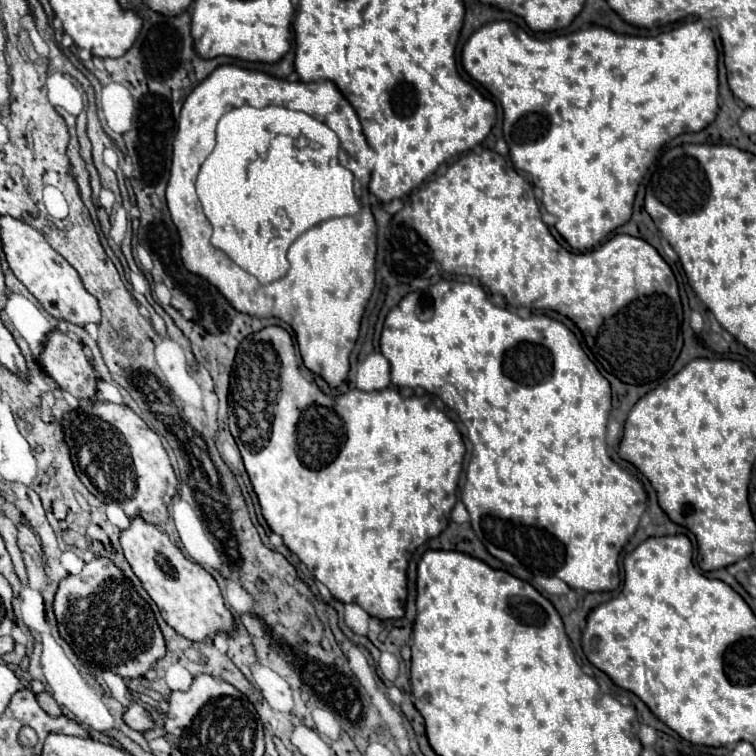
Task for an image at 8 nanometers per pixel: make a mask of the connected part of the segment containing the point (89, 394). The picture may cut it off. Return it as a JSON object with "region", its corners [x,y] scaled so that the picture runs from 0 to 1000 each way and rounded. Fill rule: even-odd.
{"region":[[[81,438],[65,440],[54,464],[60,491],[102,528],[123,528],[128,520],[128,496],[110,467],[107,454]]]}

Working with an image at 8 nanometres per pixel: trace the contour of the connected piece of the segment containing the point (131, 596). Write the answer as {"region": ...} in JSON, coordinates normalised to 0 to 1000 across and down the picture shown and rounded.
{"region":[[[123,737],[104,761],[89,761],[73,784],[70,808],[81,843],[123,885],[149,888],[163,898],[181,898],[221,864],[197,798],[184,790],[176,771],[144,737]]]}

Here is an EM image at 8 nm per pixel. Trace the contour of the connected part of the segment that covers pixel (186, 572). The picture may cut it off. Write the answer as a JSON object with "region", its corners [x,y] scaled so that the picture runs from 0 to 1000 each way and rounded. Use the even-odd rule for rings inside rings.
{"region":[[[179,684],[173,689],[173,697],[160,705],[160,724],[179,761],[189,769],[192,782],[208,798],[216,819],[237,840],[250,848],[271,848],[282,845],[287,837],[311,835],[308,813],[295,798],[287,769],[266,747],[247,739],[239,726],[226,718],[221,705],[210,702],[200,692],[192,692],[187,684]],[[221,750],[226,750],[229,755],[224,755]]]}

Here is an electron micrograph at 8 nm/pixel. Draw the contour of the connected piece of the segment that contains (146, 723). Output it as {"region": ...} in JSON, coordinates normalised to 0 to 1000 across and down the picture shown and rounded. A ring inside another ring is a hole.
{"region":[[[173,930],[173,933],[168,935],[168,940],[165,940],[165,956],[168,956],[173,964],[187,967],[187,970],[202,964],[202,951],[200,951],[197,940],[194,940],[189,933],[184,933],[184,930]]]}

